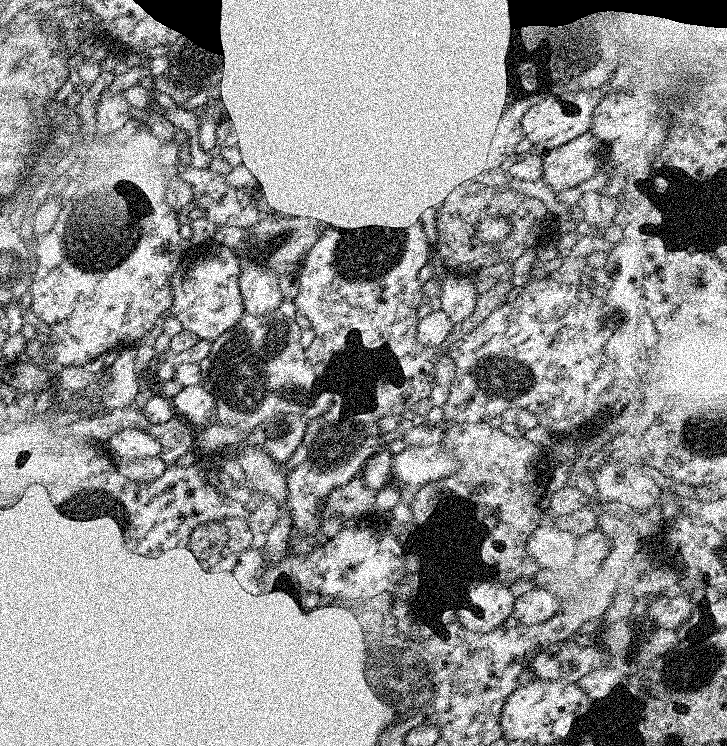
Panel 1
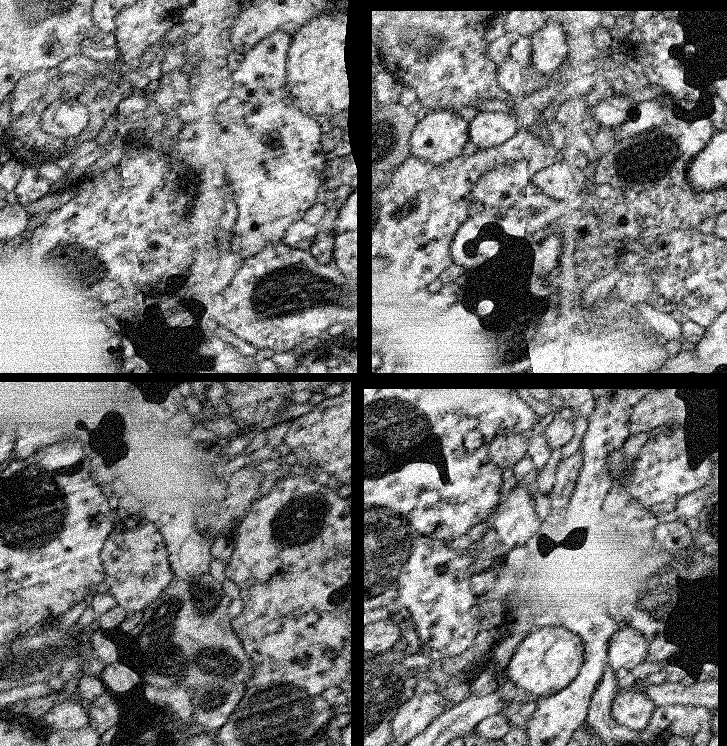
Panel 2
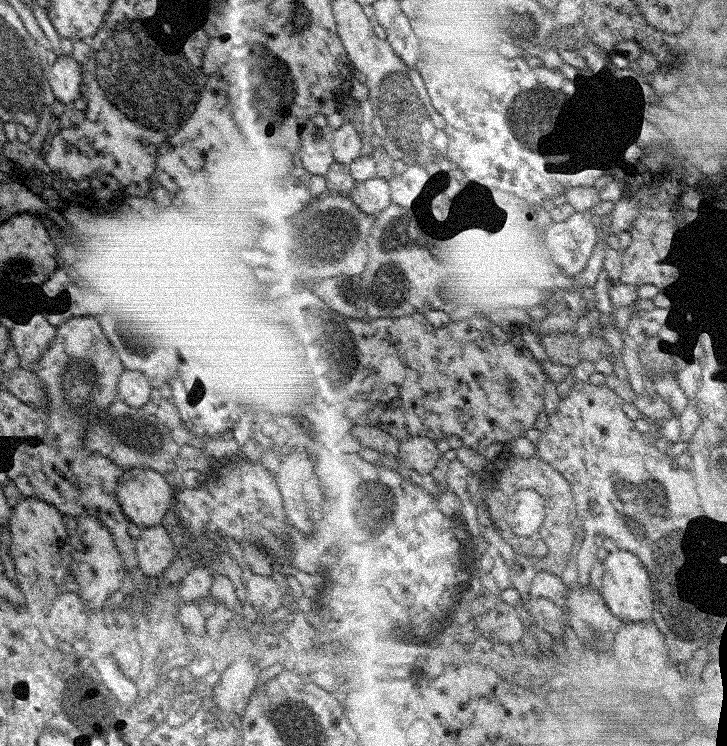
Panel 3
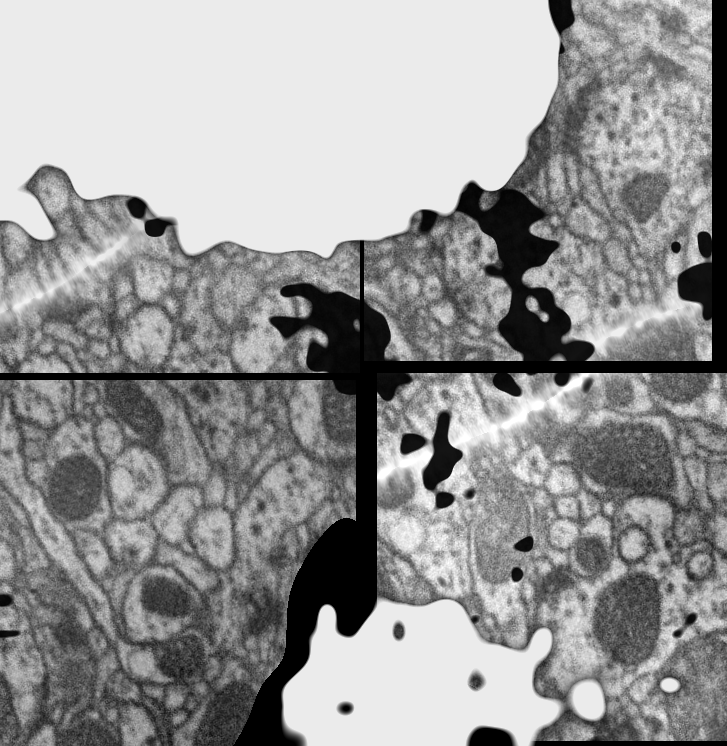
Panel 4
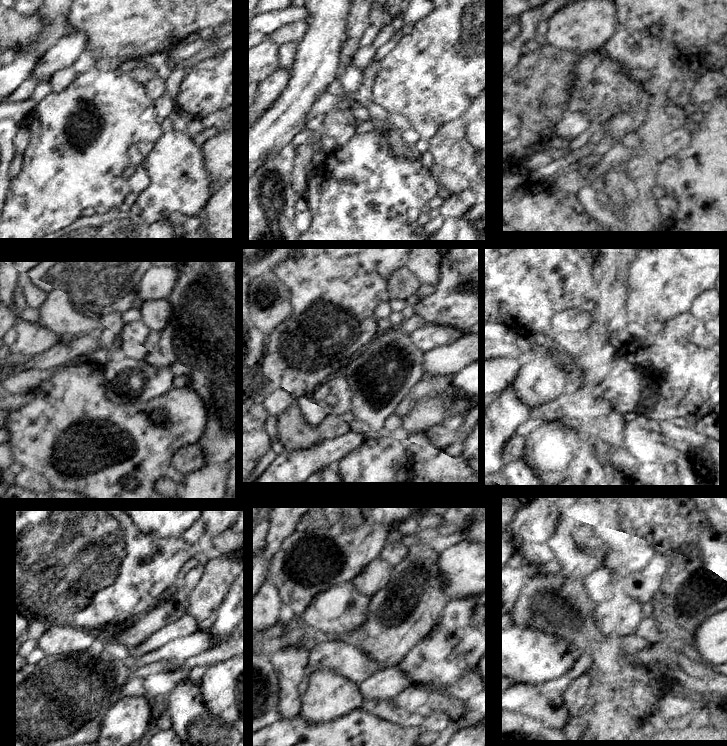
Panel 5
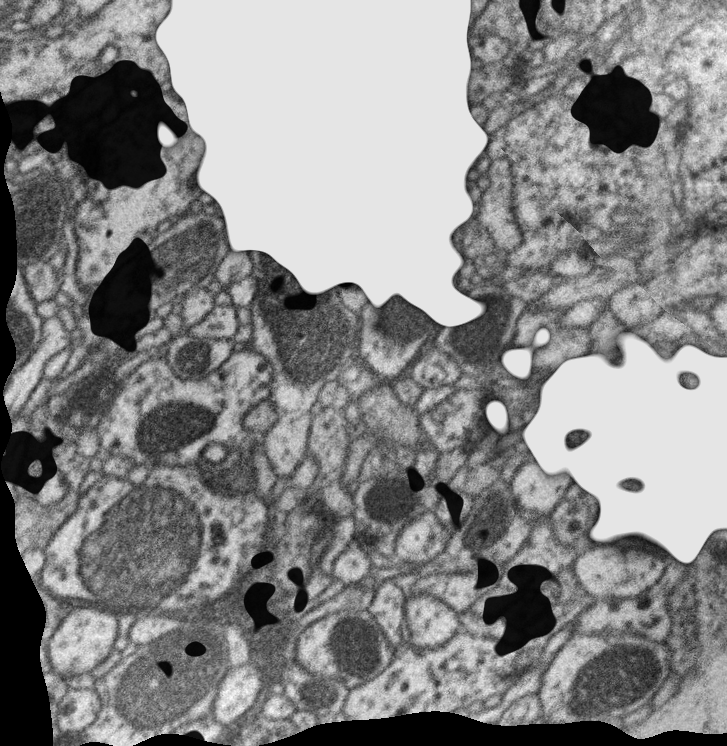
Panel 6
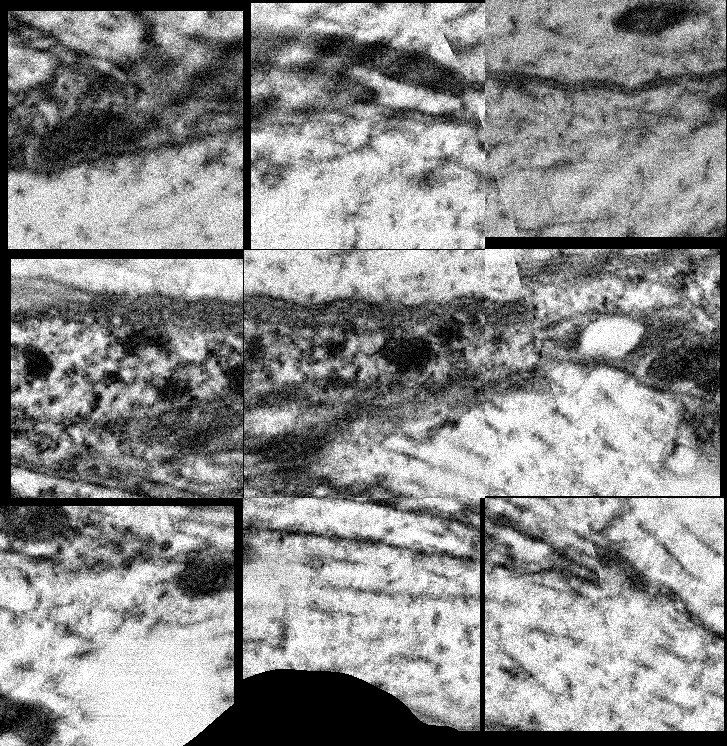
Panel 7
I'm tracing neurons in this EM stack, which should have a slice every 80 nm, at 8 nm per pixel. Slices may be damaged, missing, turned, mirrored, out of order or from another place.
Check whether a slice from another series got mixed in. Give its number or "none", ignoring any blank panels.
7

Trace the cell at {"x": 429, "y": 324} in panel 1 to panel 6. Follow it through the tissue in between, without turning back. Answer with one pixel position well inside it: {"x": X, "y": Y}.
{"x": 496, "y": 215}

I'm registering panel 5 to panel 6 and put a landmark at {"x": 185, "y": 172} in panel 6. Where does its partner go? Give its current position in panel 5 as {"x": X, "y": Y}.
{"x": 123, "y": 162}

